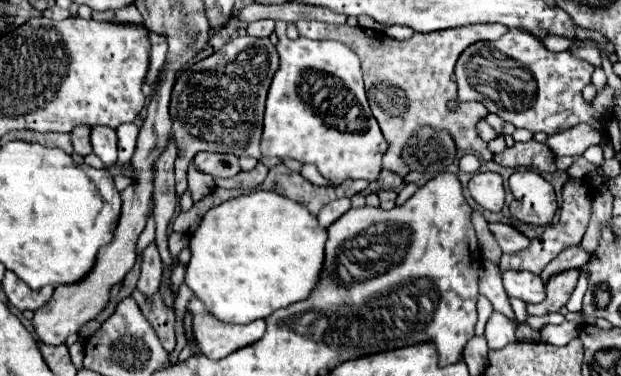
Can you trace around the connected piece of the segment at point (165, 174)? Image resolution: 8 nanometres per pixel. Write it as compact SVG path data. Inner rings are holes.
M170 139L168 149L156 161L156 179L154 179L154 221L156 221L156 245L166 269L172 267L172 257L168 251L168 225L176 211L176 191L174 191L174 159L176 143Z

